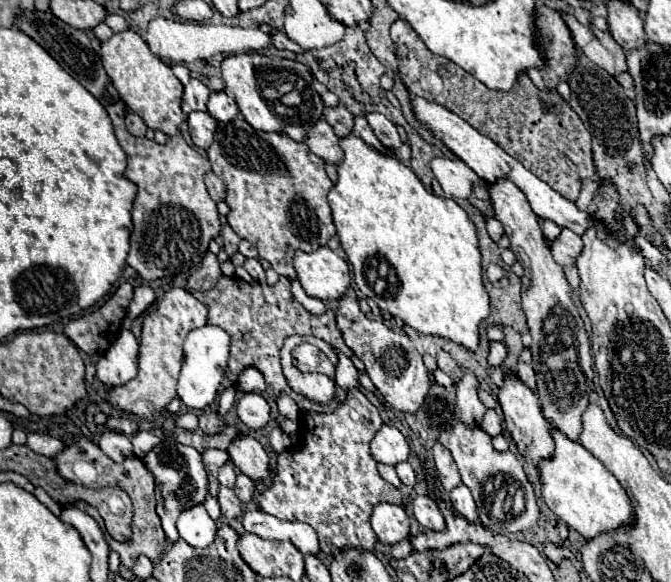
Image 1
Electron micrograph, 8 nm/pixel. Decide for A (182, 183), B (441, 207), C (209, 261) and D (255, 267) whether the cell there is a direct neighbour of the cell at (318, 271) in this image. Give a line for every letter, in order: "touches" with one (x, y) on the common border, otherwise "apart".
A: apart
B: touches (350, 268)
C: apart
D: apart

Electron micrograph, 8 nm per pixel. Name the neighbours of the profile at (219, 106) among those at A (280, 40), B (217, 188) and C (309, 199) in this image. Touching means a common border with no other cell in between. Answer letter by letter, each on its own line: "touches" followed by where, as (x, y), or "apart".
A: apart
B: apart
C: touches (229, 120)

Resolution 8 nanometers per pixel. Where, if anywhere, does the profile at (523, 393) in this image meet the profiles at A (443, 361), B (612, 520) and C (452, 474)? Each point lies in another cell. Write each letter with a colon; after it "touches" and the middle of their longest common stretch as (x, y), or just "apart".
A: apart
B: touches (553, 449)
C: apart

